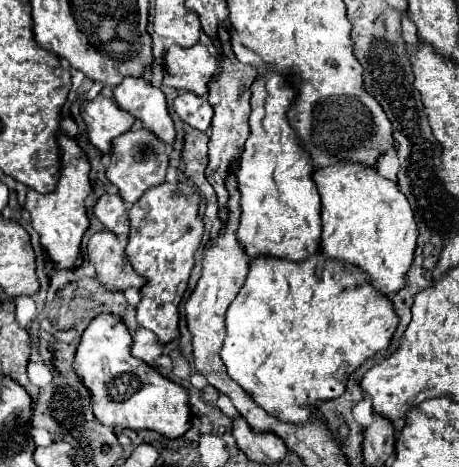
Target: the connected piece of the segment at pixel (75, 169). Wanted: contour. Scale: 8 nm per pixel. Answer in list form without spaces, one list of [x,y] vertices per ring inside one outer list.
[[[60,133],[58,143],[60,143],[60,151],[62,151],[62,169],[60,169],[60,179],[58,179],[54,193],[40,195],[30,189],[24,207],[30,213],[30,223],[38,231],[40,243],[42,243],[44,251],[48,253],[48,257],[52,259],[52,263],[58,269],[74,269],[76,259],[82,253],[80,251],[82,235],[86,233],[86,229],[90,225],[88,215],[86,215],[86,205],[84,205],[86,197],[92,191],[92,185],[88,179],[90,163],[86,159],[86,153],[78,147],[78,143],[74,139]]]

